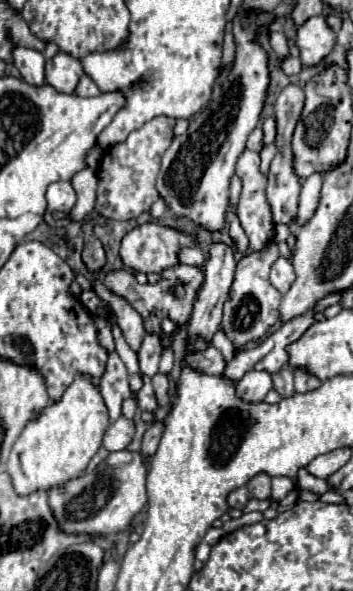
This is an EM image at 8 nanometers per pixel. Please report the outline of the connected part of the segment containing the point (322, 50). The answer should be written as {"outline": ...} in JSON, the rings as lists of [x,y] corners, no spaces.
{"outline":[[[324,16],[310,18],[304,26],[300,26],[296,34],[296,44],[300,48],[300,60],[304,66],[316,66],[324,60],[336,42],[336,34],[326,24]]]}

